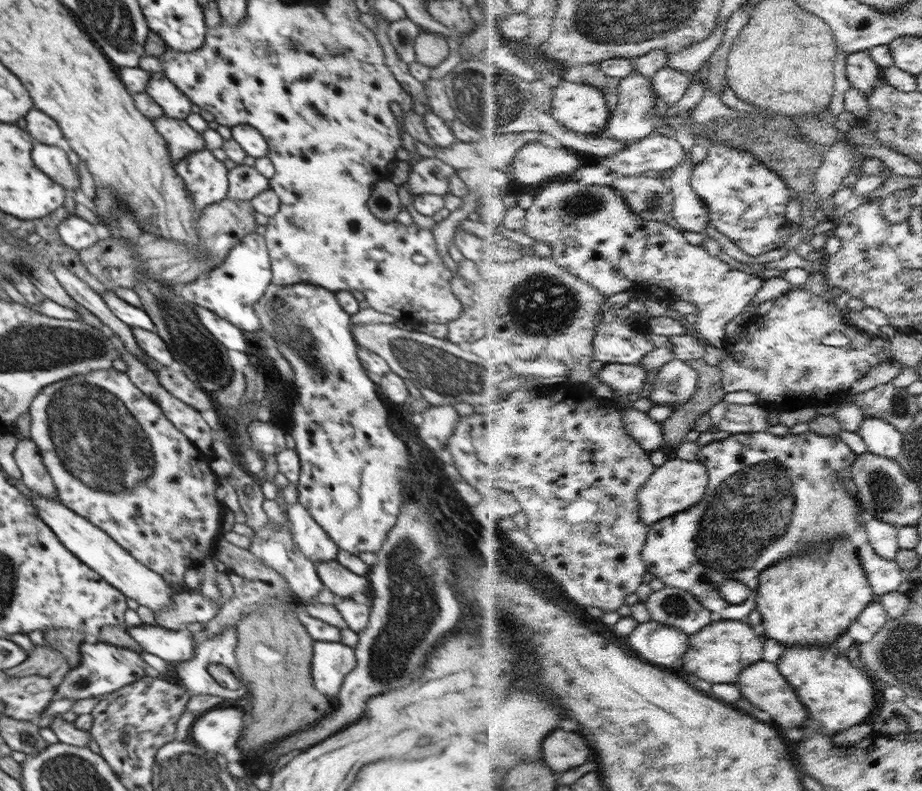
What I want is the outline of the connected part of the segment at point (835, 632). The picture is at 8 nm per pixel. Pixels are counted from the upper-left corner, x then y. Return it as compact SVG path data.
M844 537L838 542L830 542L824 548L816 548L808 554L788 558L786 562L771 566L762 574L759 588L758 610L764 614L764 624L768 638L776 638L786 646L834 644L840 636L848 633L863 612L870 606L876 594L868 576L865 564L860 560L860 549L852 543L852 538Z

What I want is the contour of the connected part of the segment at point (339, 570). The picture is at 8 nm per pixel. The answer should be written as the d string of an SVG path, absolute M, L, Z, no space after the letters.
M337 560L315 564L316 572L328 590L337 598L352 598L358 594L370 594L370 584L367 574L358 575L346 570Z

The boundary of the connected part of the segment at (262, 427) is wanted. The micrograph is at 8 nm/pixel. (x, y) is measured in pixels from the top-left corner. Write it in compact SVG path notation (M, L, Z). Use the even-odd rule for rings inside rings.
M252 421L247 427L247 432L253 448L257 448L265 456L278 454L286 448L287 435L278 425L273 425L271 422Z

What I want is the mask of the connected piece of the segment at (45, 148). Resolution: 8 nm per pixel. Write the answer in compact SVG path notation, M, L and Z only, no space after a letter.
M36 142L31 156L34 164L44 174L61 184L68 192L80 190L80 179L70 165L64 144L52 146Z

